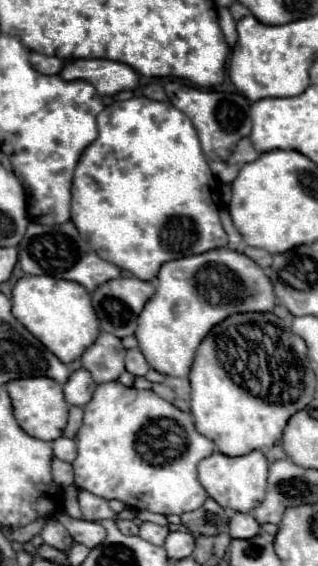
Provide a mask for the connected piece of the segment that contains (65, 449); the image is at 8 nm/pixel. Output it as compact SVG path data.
M59 437L53 441L53 455L61 461L67 461L71 463L75 459L75 453L77 453L77 445L73 439L69 437Z

